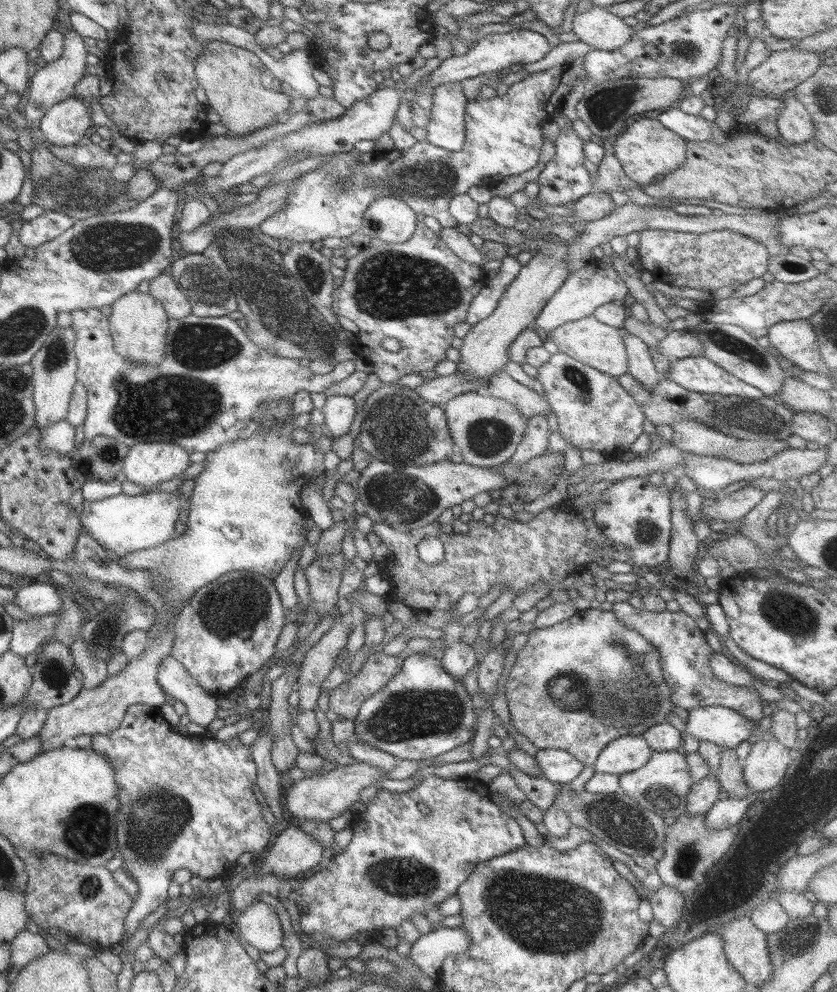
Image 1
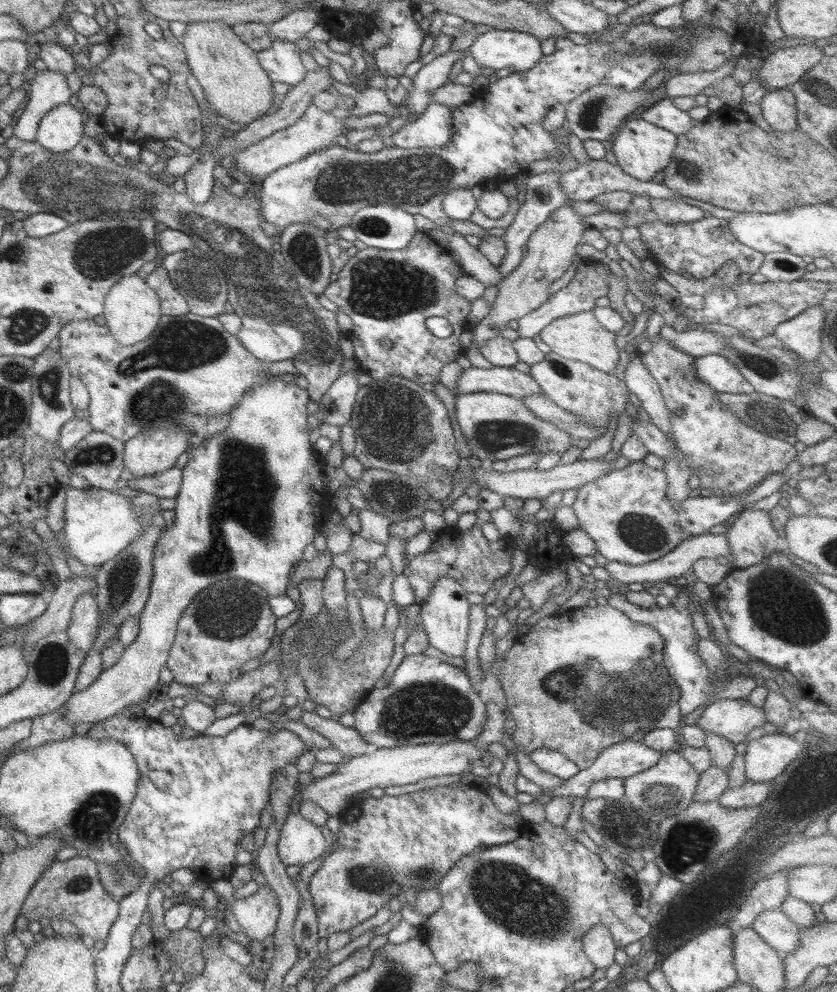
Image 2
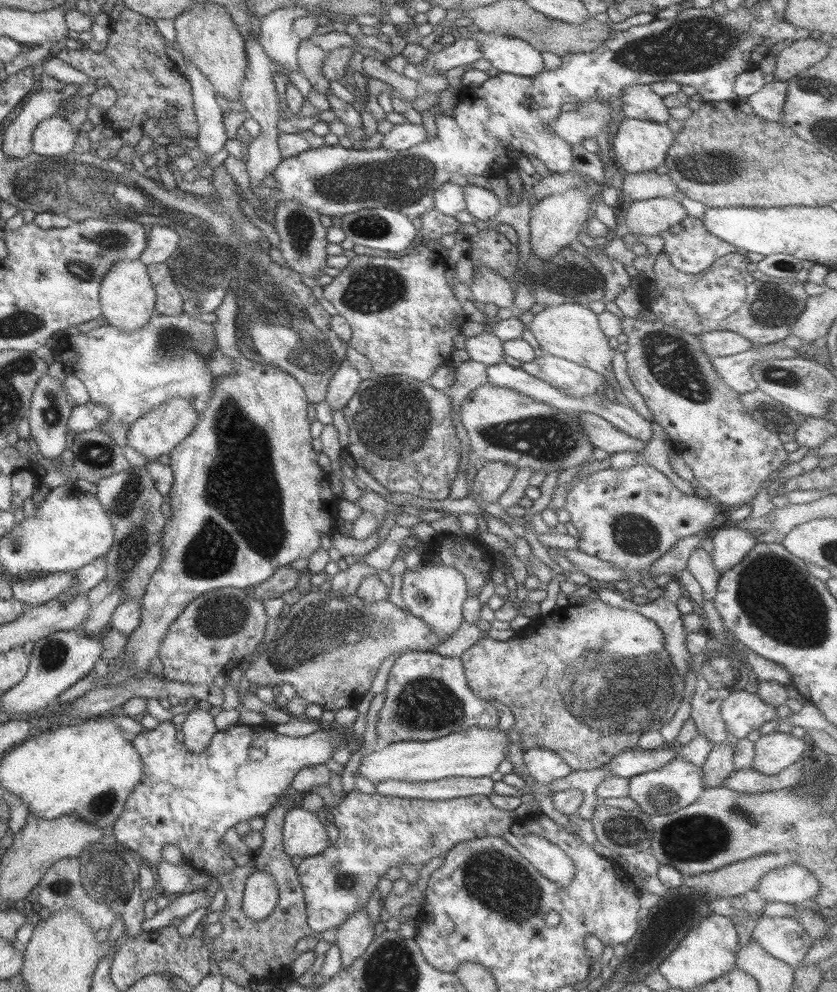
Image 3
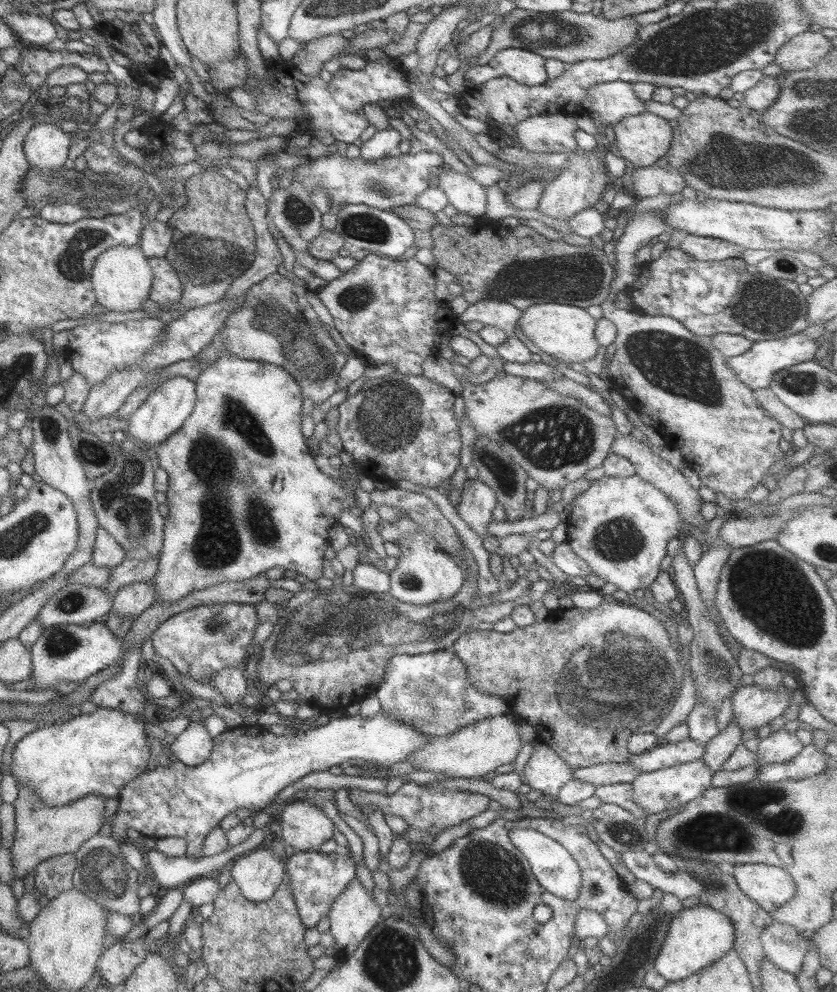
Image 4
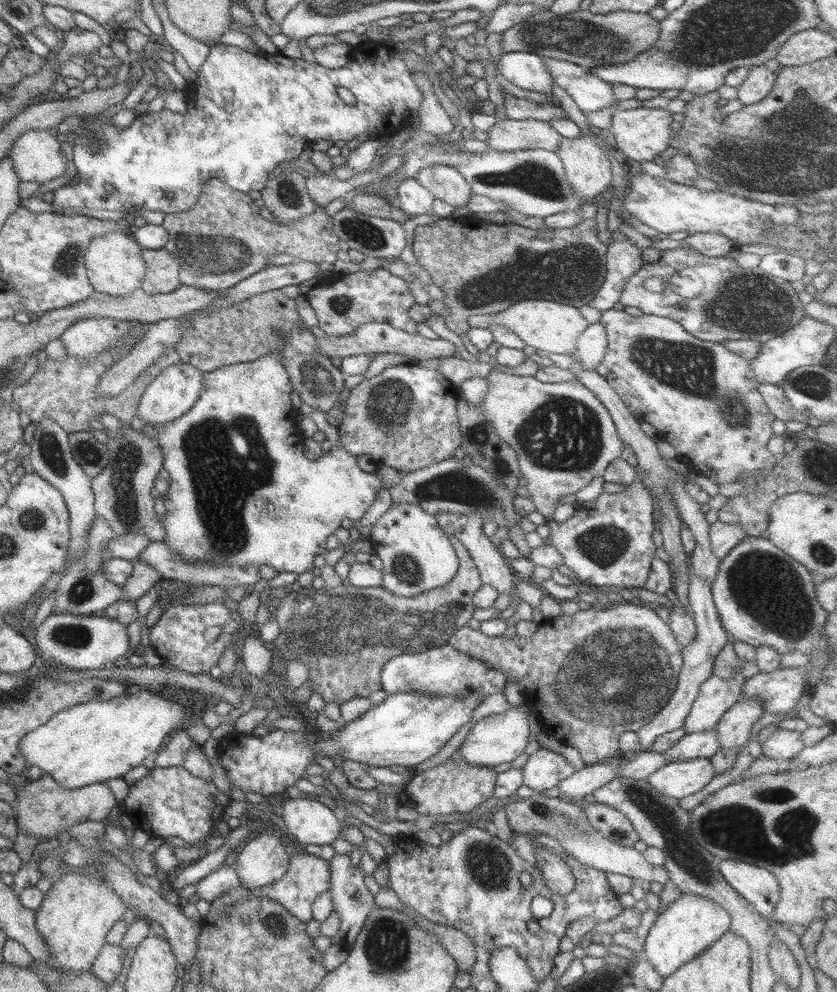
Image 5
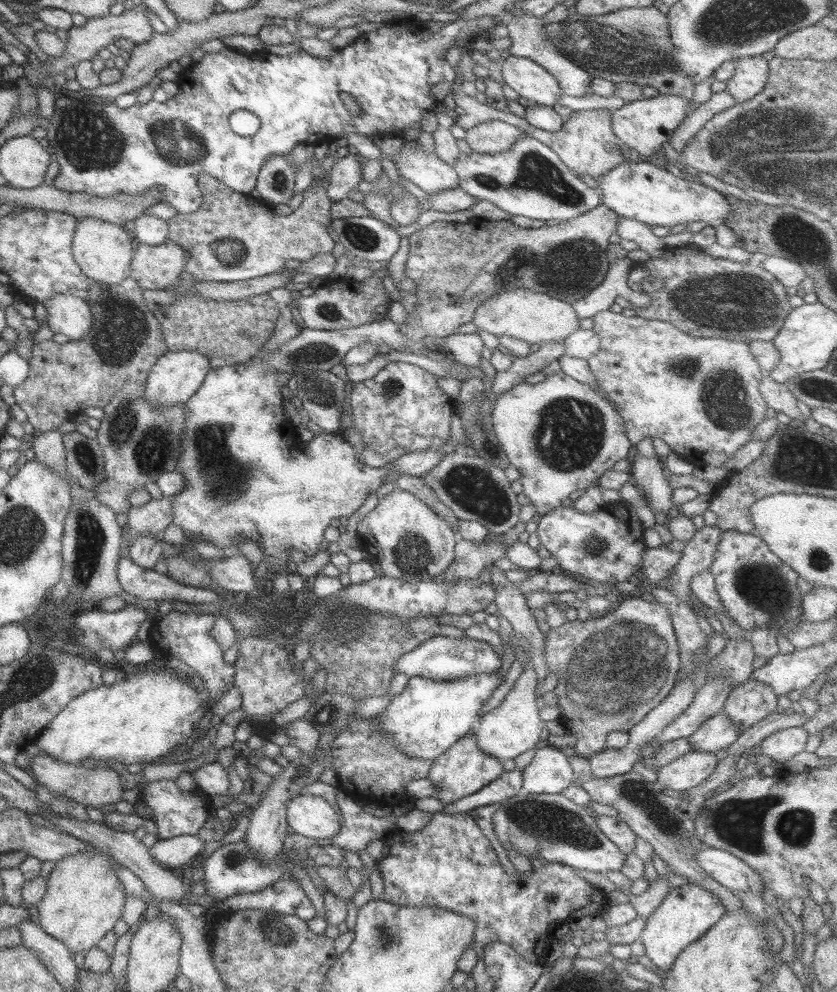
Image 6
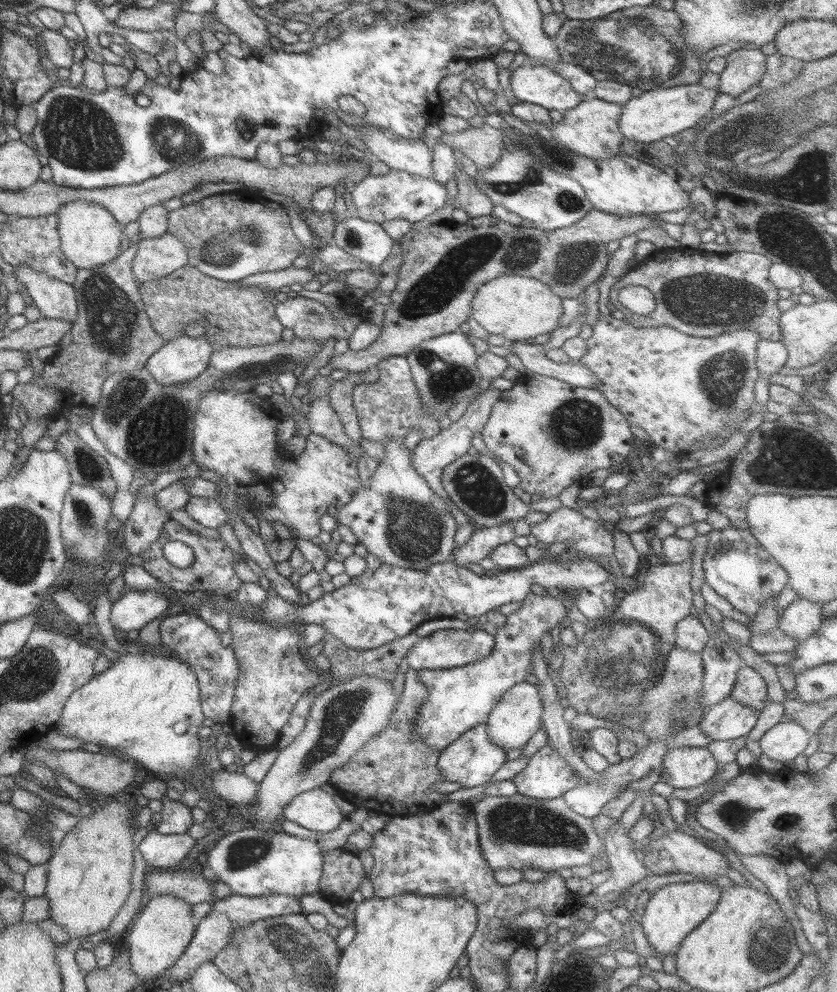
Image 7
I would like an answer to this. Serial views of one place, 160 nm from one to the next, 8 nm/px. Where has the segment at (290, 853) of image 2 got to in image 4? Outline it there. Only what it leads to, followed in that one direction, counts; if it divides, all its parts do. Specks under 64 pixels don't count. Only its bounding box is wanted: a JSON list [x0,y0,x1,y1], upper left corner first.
[275,797,333,853]

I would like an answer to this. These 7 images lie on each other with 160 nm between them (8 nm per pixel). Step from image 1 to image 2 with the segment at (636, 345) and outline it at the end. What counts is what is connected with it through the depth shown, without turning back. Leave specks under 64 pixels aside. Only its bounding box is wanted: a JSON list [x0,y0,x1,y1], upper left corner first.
[623,353,669,440]

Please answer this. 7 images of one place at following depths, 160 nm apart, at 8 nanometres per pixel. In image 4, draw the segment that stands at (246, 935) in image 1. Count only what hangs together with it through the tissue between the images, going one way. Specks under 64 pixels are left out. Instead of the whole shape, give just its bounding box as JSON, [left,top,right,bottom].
[228,846,284,902]

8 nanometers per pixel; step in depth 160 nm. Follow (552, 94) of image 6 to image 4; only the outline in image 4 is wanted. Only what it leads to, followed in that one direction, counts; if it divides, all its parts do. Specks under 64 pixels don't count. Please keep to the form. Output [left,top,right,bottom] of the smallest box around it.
[492,48,546,86]

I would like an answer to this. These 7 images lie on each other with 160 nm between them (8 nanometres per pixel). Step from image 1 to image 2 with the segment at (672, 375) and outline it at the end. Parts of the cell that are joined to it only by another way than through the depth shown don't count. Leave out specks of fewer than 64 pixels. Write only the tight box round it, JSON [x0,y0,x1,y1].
[693,354,752,394]

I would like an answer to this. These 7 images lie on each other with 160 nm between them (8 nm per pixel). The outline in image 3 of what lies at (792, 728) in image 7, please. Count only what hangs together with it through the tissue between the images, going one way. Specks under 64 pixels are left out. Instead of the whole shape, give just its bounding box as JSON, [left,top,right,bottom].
[750,732,809,775]

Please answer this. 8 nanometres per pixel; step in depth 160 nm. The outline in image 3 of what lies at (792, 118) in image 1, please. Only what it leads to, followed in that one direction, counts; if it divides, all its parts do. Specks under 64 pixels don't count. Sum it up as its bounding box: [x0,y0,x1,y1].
[746,78,786,123]

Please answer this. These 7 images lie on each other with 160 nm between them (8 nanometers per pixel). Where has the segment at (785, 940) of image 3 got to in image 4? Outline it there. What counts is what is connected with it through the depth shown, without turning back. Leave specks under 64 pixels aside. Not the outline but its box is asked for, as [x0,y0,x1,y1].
[759,922,808,973]

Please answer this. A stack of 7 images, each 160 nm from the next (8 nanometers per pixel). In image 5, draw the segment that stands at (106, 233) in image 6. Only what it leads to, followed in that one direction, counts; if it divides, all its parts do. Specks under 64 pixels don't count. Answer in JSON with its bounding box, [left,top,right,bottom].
[83,233,145,297]

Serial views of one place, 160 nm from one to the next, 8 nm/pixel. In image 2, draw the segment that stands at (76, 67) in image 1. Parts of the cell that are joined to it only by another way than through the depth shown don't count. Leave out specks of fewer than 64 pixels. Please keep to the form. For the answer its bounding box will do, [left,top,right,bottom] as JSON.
[13,70,73,142]

